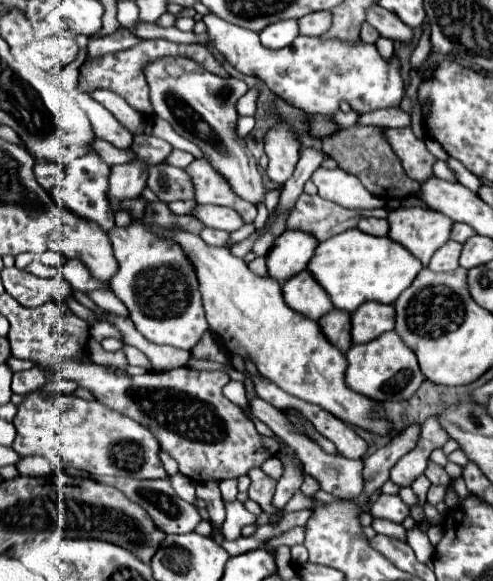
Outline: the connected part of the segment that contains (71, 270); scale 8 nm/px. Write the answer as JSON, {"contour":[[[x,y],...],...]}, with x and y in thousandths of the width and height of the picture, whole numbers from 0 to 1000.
{"contour":[[[130,449],[130,456],[122,460],[122,473],[142,487],[142,494],[162,497],[166,504],[199,497],[199,491],[191,491],[191,484],[183,484],[178,463],[162,449]]]}

